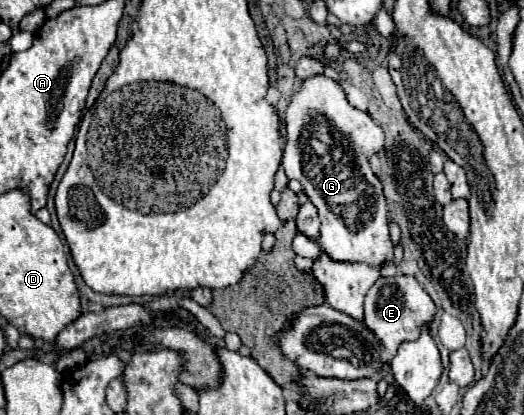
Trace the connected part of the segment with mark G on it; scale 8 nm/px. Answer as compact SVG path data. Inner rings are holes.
M314 74L300 80L298 92L292 96L286 114L286 146L282 166L288 178L296 178L308 200L316 206L318 216L322 220L320 228L320 250L330 254L334 260L348 262L366 262L370 266L382 266L392 260L392 240L388 234L388 208L382 192L382 184L370 168L370 158L384 148L384 132L370 118L368 112L354 108L348 102L342 80L332 80L324 74ZM334 126L338 126L338 134L346 140L346 144L334 144Z

